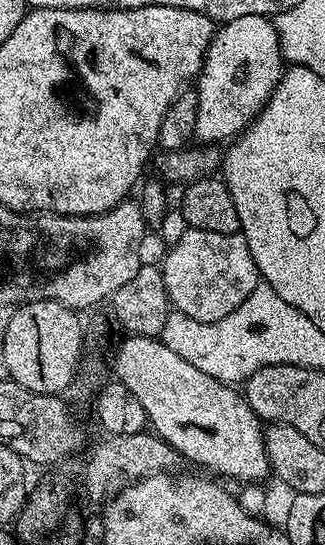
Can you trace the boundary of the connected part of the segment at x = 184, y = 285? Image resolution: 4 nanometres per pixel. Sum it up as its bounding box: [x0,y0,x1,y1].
[162,228,258,323]

